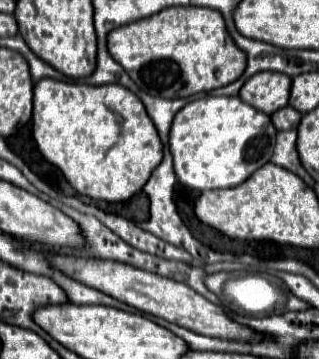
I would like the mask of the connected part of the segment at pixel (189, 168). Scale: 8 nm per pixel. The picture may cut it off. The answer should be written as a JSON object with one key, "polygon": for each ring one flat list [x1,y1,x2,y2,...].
{"polygon":[[210,96,186,104,170,130,170,152,178,182,192,190,234,188,270,162,276,146,276,128,268,114,242,102,238,96]]}

